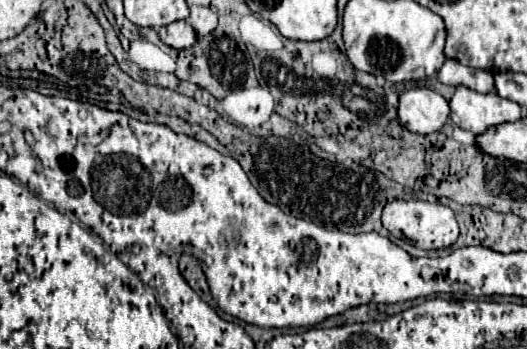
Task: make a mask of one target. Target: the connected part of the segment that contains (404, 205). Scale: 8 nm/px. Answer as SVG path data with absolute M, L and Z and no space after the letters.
M395 199L383 209L383 227L397 239L405 239L419 249L445 249L459 237L459 225L453 211L441 203L427 203L419 199Z

